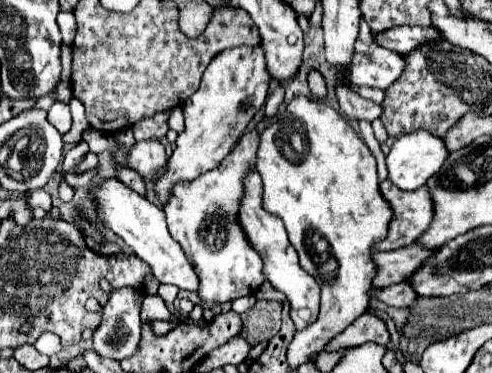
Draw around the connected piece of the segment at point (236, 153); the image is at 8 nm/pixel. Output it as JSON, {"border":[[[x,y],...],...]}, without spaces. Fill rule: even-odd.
{"border":[[[248,129],[242,137],[244,139],[240,139],[220,167],[190,183],[178,183],[170,203],[164,207],[170,235],[180,243],[200,279],[198,297],[210,303],[226,303],[252,295],[264,283],[264,261],[252,243],[248,243],[248,237],[236,219],[236,211],[240,211],[240,195],[244,195],[244,175],[256,165],[256,151],[260,145],[256,129]]]}

